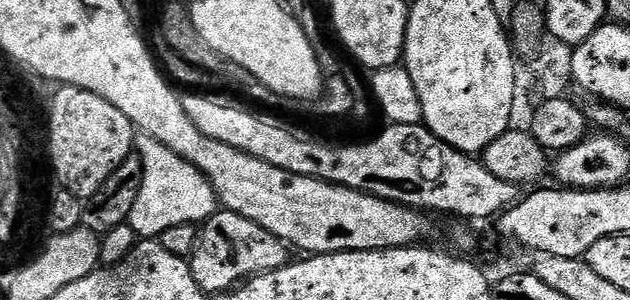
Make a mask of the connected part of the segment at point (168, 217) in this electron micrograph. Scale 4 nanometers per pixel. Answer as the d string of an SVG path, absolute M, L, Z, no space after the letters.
M142 135L136 141L137 156L142 159L144 179L140 183L140 195L128 224L142 239L157 239L168 227L180 223L198 225L207 221L219 208L220 202L210 185L210 180L183 157L177 157L168 147L156 139Z

